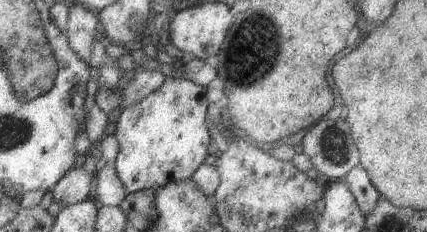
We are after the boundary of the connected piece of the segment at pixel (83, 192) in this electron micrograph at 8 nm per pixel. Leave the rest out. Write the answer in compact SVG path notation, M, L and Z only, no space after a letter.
M80 165L74 167L52 188L55 202L63 208L90 198L94 179L94 174L88 174Z

